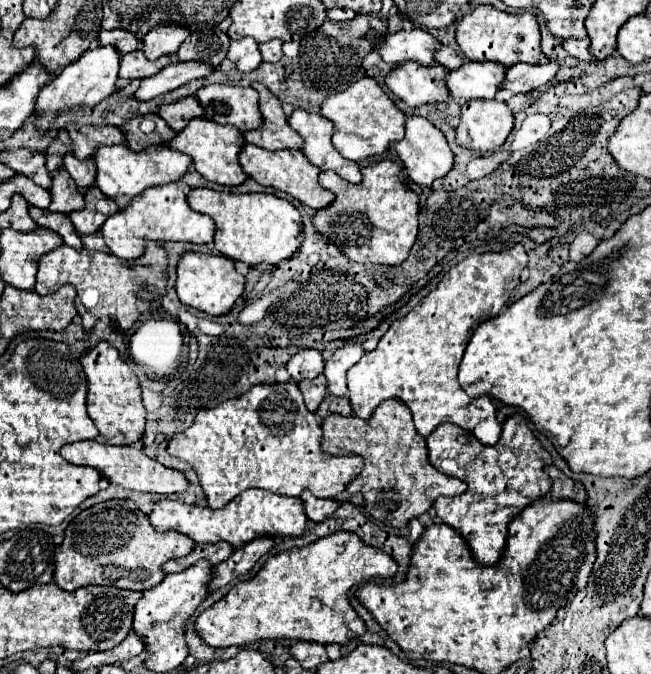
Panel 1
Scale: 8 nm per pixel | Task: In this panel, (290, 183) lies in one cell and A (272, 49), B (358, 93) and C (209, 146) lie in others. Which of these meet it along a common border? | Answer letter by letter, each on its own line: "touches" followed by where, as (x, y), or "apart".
A: apart
B: apart
C: touches (240, 162)

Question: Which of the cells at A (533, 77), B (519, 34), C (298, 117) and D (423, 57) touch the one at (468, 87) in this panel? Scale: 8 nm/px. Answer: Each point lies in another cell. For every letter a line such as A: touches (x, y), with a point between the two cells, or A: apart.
A: touches (504, 78)
B: touches (490, 61)
C: apart
D: apart

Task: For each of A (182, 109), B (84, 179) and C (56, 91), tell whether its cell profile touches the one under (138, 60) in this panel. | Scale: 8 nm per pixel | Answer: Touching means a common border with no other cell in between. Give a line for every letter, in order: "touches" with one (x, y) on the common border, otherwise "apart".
A: apart
B: apart
C: touches (119, 64)

